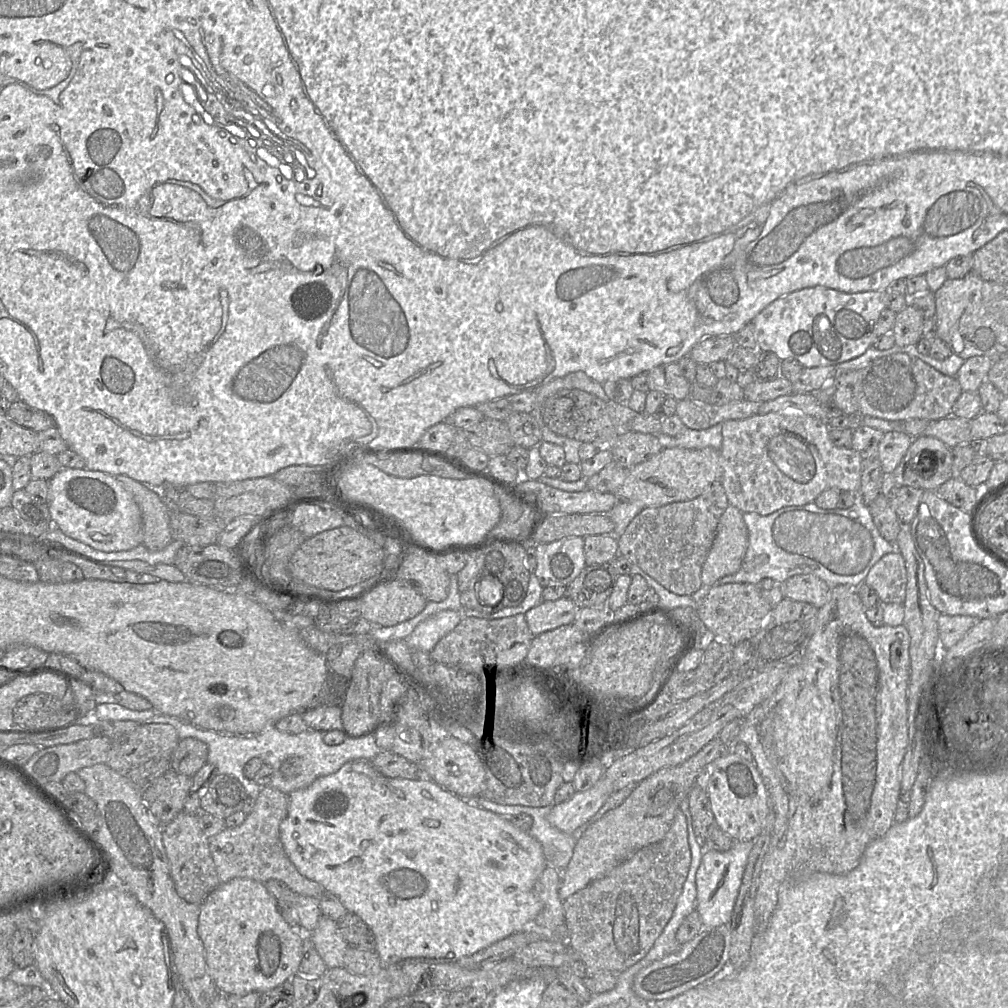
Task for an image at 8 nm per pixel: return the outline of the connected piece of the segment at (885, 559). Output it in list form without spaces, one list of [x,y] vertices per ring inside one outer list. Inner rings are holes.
[[[898,550],[884,555],[868,572],[864,583],[879,597],[880,603],[902,604],[905,600],[907,574]]]

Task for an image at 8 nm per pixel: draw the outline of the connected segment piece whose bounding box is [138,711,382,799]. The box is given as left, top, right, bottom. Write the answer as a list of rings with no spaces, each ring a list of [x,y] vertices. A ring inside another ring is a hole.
[[[155,711],[154,715],[140,724],[161,723],[171,725],[177,732],[180,740],[184,738],[196,738],[204,742],[208,747],[207,762],[214,765],[218,773],[228,774],[238,779],[244,787],[247,797],[257,799],[262,786],[253,779],[244,775],[244,765],[252,758],[259,757],[262,761],[273,768],[273,777],[268,785],[282,791],[285,794],[309,787],[316,779],[337,772],[345,763],[365,759],[372,760],[382,750],[376,744],[375,733],[368,733],[360,737],[347,736],[338,745],[327,745],[323,740],[323,732],[308,729],[299,734],[290,734],[279,731],[274,725],[269,726],[264,731],[248,738],[227,737],[220,732],[203,729],[199,726],[191,725],[186,720],[169,716]],[[289,757],[302,758],[302,772],[294,777],[285,777],[281,770],[281,764]]]

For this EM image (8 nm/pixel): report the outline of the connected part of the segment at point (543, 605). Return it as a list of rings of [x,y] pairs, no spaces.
[[[568,597],[542,601],[525,613],[531,633],[536,636],[574,622],[580,608]]]

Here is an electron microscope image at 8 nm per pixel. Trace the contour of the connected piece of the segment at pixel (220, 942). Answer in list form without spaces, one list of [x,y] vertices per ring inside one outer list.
[[[234,878],[220,883],[199,907],[197,933],[203,942],[208,973],[220,993],[225,995],[264,993],[291,980],[298,973],[306,934],[285,921],[275,899],[263,883],[248,878]]]

